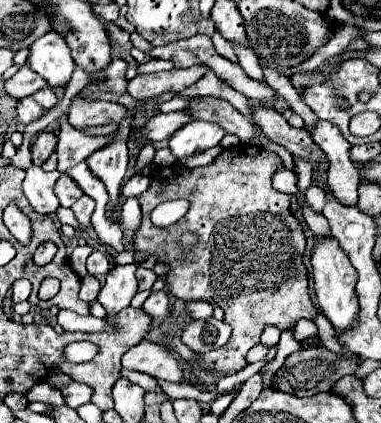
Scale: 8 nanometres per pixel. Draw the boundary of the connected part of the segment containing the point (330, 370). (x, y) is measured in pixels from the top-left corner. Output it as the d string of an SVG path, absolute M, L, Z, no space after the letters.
M323 346L317 348L301 348L299 352L291 354L285 364L281 366L281 370L277 370L277 374L273 376L273 388L293 394L293 396L313 396L319 392L329 392L329 388L343 376L353 374L357 370L355 362L349 362L347 358L329 352Z

